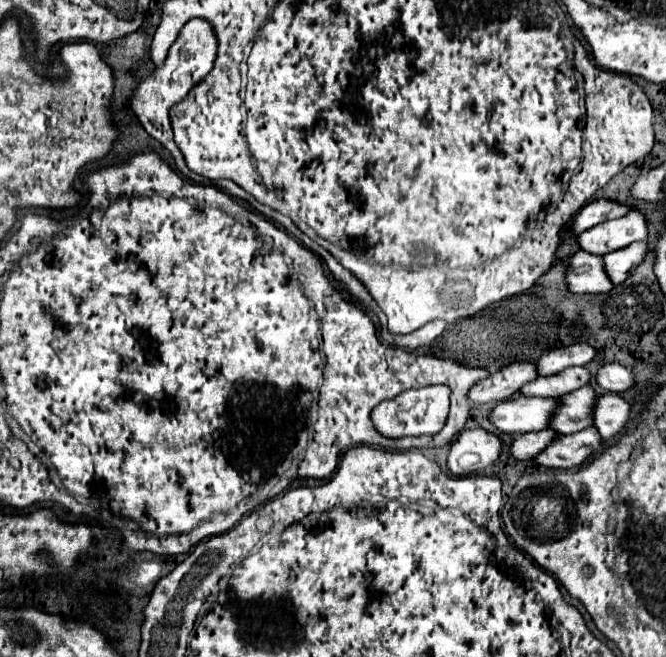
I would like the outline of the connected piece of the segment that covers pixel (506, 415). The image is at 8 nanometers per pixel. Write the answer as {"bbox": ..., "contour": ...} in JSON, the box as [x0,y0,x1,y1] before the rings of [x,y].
{"bbox":[489,395,555,433],"contour":[[[517,395],[509,401],[501,401],[491,413],[489,421],[501,433],[527,433],[541,431],[551,419],[551,411],[555,411],[555,399],[543,397],[523,397]]]}

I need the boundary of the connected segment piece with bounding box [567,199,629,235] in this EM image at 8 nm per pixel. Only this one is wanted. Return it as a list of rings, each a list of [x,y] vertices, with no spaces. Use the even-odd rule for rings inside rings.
[[[597,199],[597,201],[591,201],[589,205],[585,205],[577,215],[575,219],[567,225],[567,231],[571,235],[579,235],[603,221],[609,221],[609,219],[617,219],[621,217],[623,213],[627,213],[629,207],[623,207],[615,201],[609,201],[609,199]]]

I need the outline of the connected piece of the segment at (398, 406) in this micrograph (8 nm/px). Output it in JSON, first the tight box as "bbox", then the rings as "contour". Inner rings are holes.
{"bbox":[371,385,449,439],"contour":[[[429,385],[423,389],[407,389],[401,395],[381,401],[371,411],[371,421],[375,429],[387,439],[401,437],[419,437],[419,435],[437,435],[447,421],[449,411],[449,391],[443,385]]]}

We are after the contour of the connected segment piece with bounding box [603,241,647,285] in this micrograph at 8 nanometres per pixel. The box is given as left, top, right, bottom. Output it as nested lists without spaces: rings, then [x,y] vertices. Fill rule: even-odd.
[[[637,241],[623,249],[603,255],[603,267],[605,267],[605,273],[611,279],[611,283],[613,285],[623,283],[629,277],[629,273],[643,261],[645,251],[647,251],[647,243]]]

